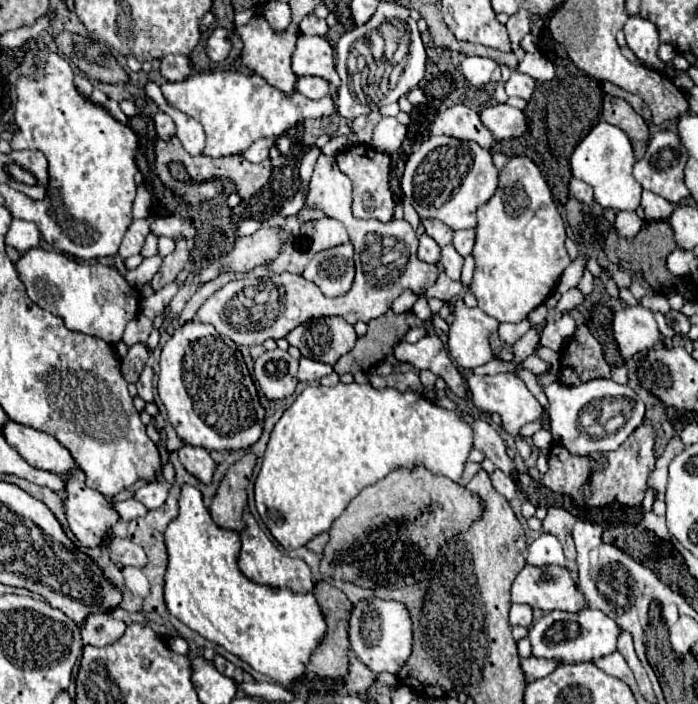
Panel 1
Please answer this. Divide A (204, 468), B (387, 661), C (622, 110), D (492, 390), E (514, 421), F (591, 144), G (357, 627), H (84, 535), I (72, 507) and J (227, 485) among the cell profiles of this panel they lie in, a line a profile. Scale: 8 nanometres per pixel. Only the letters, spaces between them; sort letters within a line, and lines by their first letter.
A
B G
C
D E
F
H I
J

